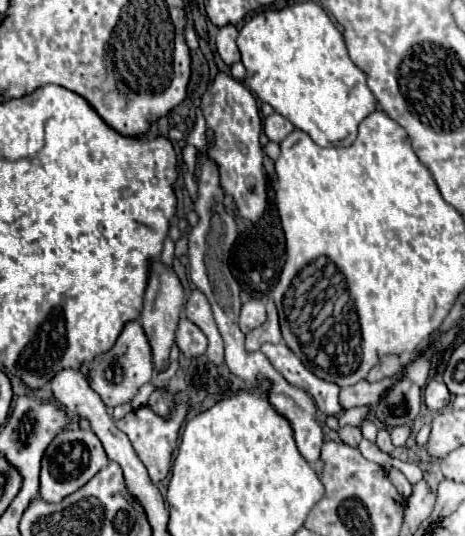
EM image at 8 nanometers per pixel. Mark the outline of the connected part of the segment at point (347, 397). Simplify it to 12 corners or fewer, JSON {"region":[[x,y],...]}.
{"region":[[402,372],[376,384],[366,380],[340,390],[342,410],[376,406]]}

